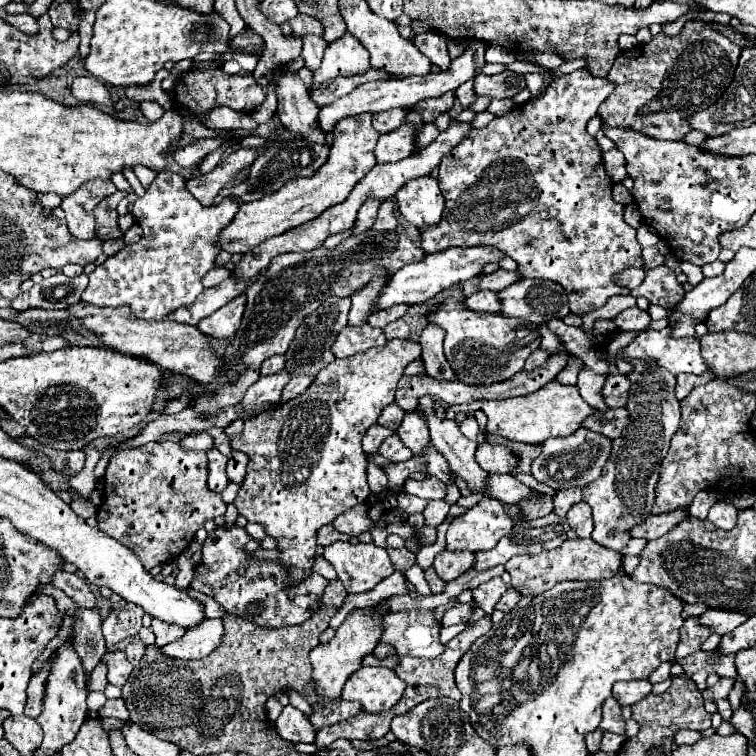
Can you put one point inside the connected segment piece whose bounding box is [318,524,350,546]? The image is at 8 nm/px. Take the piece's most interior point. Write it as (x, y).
(328, 534)

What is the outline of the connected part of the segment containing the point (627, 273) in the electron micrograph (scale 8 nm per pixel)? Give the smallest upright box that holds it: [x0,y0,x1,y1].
[614,268,644,288]

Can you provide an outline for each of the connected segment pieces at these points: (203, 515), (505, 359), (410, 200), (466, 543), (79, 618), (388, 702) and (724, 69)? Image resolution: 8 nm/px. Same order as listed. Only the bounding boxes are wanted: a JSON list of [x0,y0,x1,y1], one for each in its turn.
[[98,440,224,566],[428,298,540,386],[396,174,444,230],[446,498,514,550],[72,608,106,674],[342,666,406,712],[598,18,742,140]]

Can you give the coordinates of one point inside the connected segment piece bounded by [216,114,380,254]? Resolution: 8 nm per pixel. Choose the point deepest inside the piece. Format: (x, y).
(352, 155)

